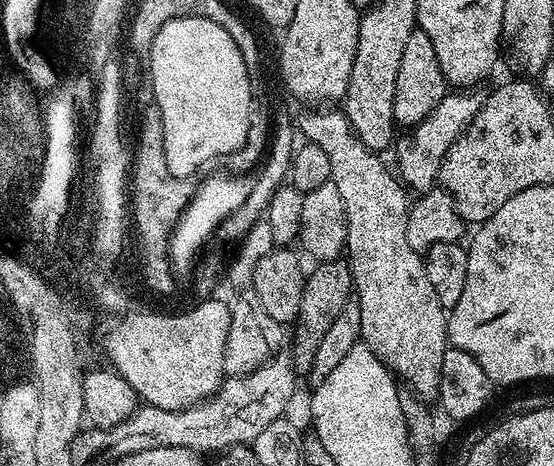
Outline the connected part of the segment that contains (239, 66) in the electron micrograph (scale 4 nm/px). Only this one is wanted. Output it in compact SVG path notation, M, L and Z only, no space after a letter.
M185 16L168 21L157 34L148 49L150 55L150 84L154 87L153 103L160 110L164 122L164 158L170 160L172 174L187 178L195 175L193 164L201 169L214 160L218 152L230 154L241 145L248 134L252 89L246 69L247 57L240 54L236 42L224 30L208 18Z

